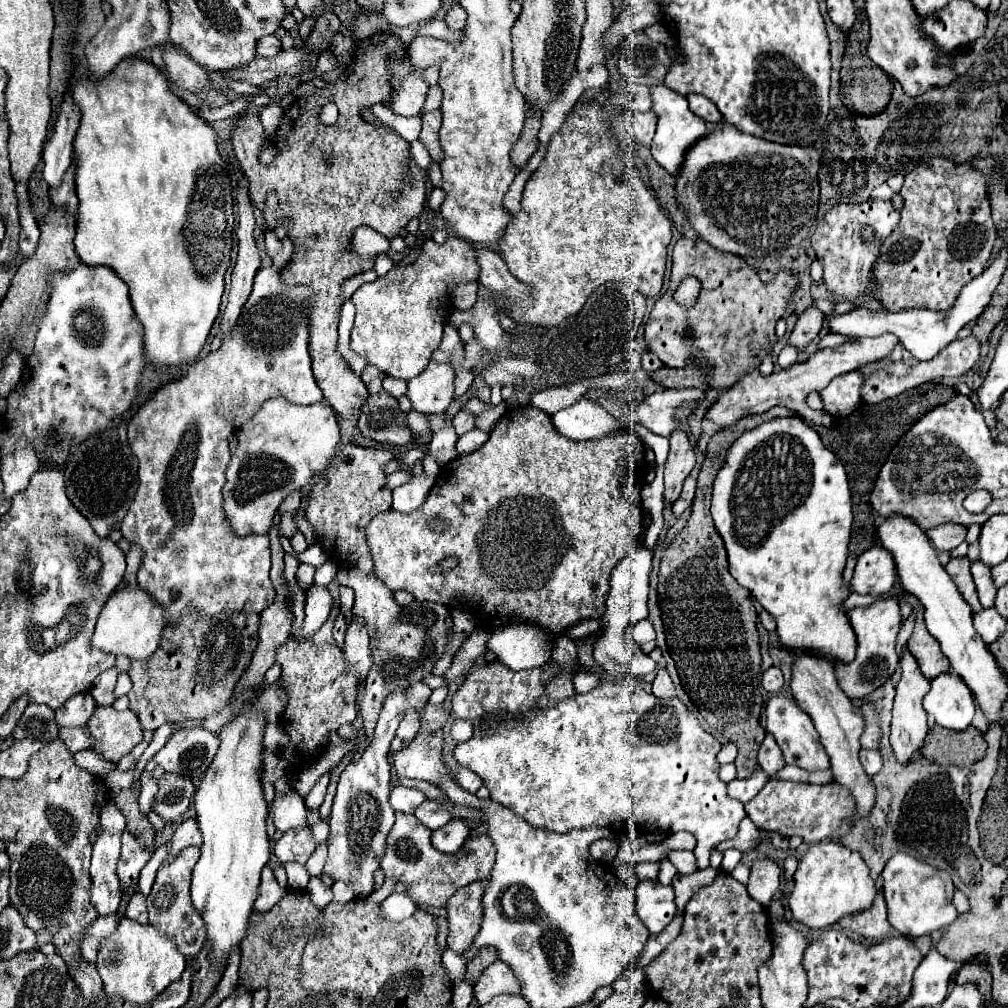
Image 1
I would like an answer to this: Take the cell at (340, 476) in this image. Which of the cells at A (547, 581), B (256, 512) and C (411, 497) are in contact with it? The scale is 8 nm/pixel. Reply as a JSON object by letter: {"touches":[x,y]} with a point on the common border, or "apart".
{"A":{"touches":[367,528]},"B":{"touches":[331,460]},"C":{"touches":[392,499]}}

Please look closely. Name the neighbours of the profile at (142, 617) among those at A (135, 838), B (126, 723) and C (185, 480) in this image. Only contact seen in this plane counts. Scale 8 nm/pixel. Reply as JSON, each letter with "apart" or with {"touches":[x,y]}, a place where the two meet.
{"A":"apart","B":"apart","C":{"touches":[155,601]}}

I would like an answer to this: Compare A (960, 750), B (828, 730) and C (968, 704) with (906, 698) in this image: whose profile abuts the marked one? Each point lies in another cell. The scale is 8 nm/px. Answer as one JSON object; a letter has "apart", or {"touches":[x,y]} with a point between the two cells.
{"A":{"touches":[924,741]},"B":"apart","C":{"touches":[923,698]}}

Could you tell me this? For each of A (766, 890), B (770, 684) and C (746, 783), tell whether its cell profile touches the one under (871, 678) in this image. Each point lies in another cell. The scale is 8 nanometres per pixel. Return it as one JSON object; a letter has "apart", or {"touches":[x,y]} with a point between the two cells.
{"A":"apart","B":"apart","C":"apart"}

